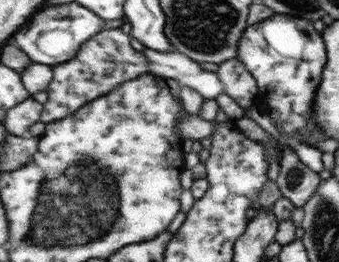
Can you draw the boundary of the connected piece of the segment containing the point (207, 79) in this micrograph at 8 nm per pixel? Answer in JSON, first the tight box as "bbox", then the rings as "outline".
{"bbox":[142,49,225,99],"outline":[[[153,49],[142,50],[150,61],[150,73],[166,79],[175,79],[179,85],[195,88],[205,99],[215,99],[225,93],[225,86],[217,72],[206,71],[198,61],[184,53],[161,53]]]}

